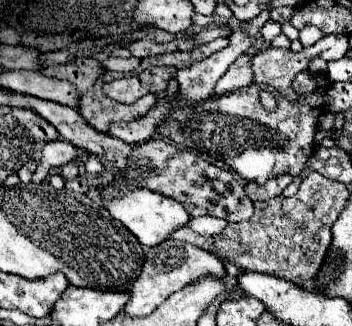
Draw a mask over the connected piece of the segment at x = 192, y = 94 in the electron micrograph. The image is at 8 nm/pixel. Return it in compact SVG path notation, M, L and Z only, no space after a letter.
M228 20L228 24L234 26L228 48L204 58L202 62L196 62L190 68L178 70L176 80L180 82L182 102L200 102L202 98L208 98L214 92L218 78L228 70L228 66L252 46L254 40L238 30L240 20Z

